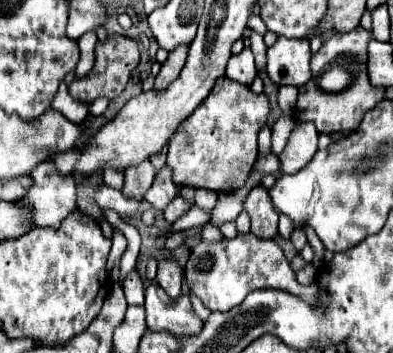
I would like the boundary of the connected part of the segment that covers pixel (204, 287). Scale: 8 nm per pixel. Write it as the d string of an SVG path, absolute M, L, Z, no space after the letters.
M238 234L232 240L222 240L216 244L200 240L192 248L184 276L192 294L196 294L212 312L232 310L258 288L288 290L304 302L314 302L314 298L318 298L318 286L302 286L296 282L296 274L286 262L280 246L274 240L260 240L254 234Z

